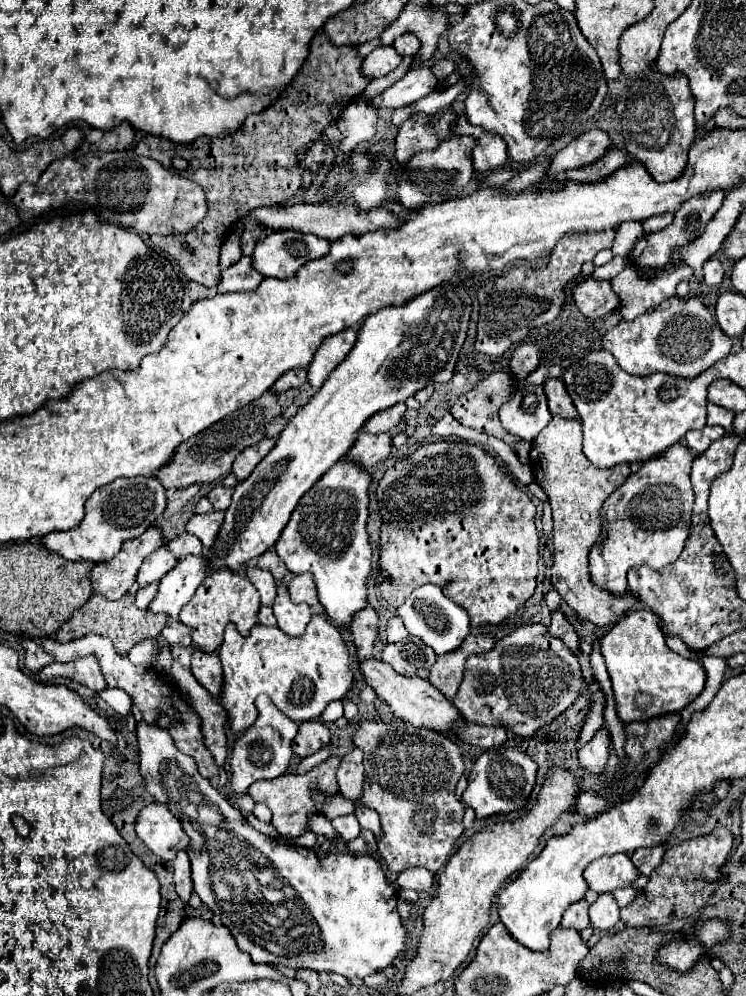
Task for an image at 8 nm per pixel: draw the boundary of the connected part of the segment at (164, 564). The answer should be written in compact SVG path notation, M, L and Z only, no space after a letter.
M165 547L157 549L151 557L147 557L143 561L143 565L139 567L139 573L137 573L137 583L139 587L145 587L149 583L155 583L159 581L167 571L171 571L177 563L177 557L171 557L171 553L167 553Z

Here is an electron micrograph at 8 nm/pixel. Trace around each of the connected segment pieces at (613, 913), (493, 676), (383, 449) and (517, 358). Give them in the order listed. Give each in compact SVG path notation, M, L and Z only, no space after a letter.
M601 893L591 905L589 905L589 919L591 927L595 929L611 929L619 921L619 905L611 893Z
M531 623L515 629L483 655L467 659L463 683L453 697L465 721L477 725L503 725L519 737L531 737L569 709L587 691L587 679L571 649L553 637L545 625Z
M359 431L355 445L347 453L347 461L359 465L361 469L371 469L391 455L391 435L369 435Z
M521 345L515 353L513 353L513 359L511 359L511 373L515 375L517 381L525 379L527 373L531 373L537 365L539 365L539 351L535 351L533 347L529 345Z

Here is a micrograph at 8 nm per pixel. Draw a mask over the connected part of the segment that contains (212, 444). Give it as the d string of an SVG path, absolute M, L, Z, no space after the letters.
M267 391L259 401L251 401L251 405L245 405L243 409L231 413L231 417L225 417L223 421L211 425L211 429L205 429L199 433L199 437L191 437L191 441L183 441L179 449L175 449L171 465L163 465L159 469L159 481L161 485L169 489L181 489L189 487L193 483L205 483L205 481L217 481L231 473L231 465L239 451L243 451L249 445L255 445L259 439L265 437L267 425L271 419L275 419L281 413L281 407L277 403L277 397Z

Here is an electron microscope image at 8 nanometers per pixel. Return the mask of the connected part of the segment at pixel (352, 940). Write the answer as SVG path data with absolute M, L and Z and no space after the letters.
M147 721L137 723L137 731L135 733L137 733L137 739L139 739L139 757L141 757L139 771L141 771L141 777L145 781L147 791L159 803L167 805L171 813L175 813L175 817L183 823L183 829L185 829L185 833L191 839L189 847L187 847L187 853L189 853L189 859L191 859L191 871L193 871L191 879L195 883L195 893L215 913L217 921L221 925L225 925L233 933L239 949L243 949L245 953L249 953L251 961L255 961L255 963L271 963L271 965L287 965L287 967L293 967L293 969L307 967L307 969L313 969L317 973L337 973L337 975L343 975L347 979L355 979L355 977L361 977L363 979L363 977L367 977L371 973L383 971L385 967L389 967L397 959L397 955L405 949L407 929L403 927L401 915L397 911L397 889L387 879L387 875L385 875L385 871L383 871L383 867L381 867L381 863L377 859L373 859L371 855L351 855L351 853L329 853L323 859L319 859L313 849L291 845L291 843L285 843L285 841L275 841L275 839L269 839L269 837L261 835L219 793L219 789L215 789L215 785L209 779L205 779L203 775L199 775L199 771L195 769L195 759L193 757L187 757L187 755L179 753L179 749L175 749L175 743L171 741L171 733L163 731L157 725L147 725Z

